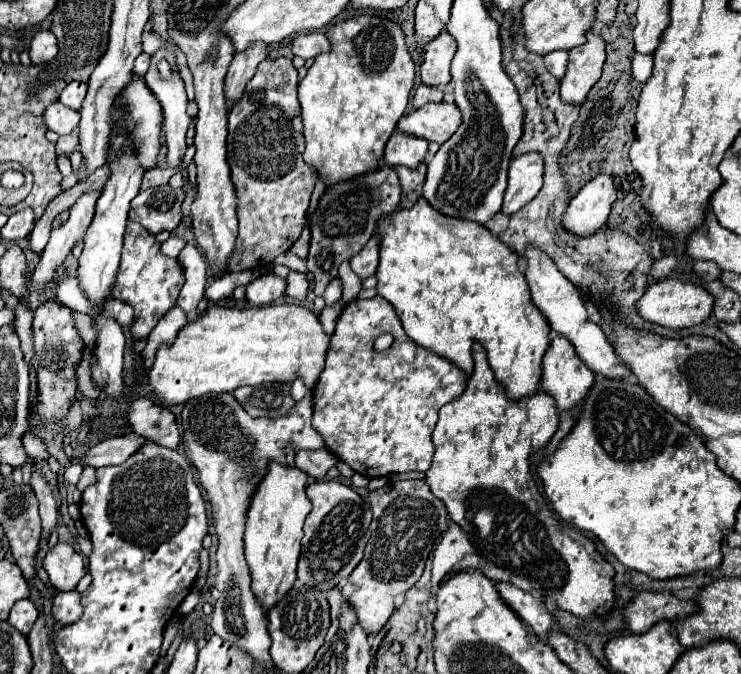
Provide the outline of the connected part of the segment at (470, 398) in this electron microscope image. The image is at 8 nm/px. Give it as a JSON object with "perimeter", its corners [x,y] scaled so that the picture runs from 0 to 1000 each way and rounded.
{"perimeter":[[[748,500],[731,536],[731,574],[740,586],[729,580],[726,586],[702,595],[686,595],[680,574],[664,559],[667,553],[656,536],[656,521],[648,509],[640,509],[637,527],[640,556],[634,559],[629,580],[594,607],[594,622],[583,642],[583,657],[588,660],[588,669],[583,690],[575,699],[575,717],[580,728],[594,743],[599,743],[607,770],[634,794],[634,803],[648,826],[661,829],[675,844],[710,859],[726,880],[737,877],[737,886],[748,889],[750,901],[758,907],[767,907],[788,921],[810,912],[810,904],[812,912],[818,912],[829,901],[829,841],[812,829],[812,823],[804,818],[802,806],[794,797],[748,770],[748,761],[742,761],[734,737],[726,731],[726,723],[715,705],[715,675],[737,663],[750,642],[753,610],[769,610],[772,604],[785,598],[791,580],[802,568],[802,553],[785,539],[785,533],[775,521],[775,512],[767,503]]]}

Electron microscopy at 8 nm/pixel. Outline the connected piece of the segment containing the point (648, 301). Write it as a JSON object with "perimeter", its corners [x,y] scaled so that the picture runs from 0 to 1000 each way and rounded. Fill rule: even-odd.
{"perimeter":[[[896,414],[896,417],[885,417],[883,423],[874,423],[866,444],[861,444],[858,450],[858,461],[866,473],[901,488],[923,488],[942,482],[961,467],[961,455],[964,455],[964,441],[950,426],[920,420],[912,414]]]}

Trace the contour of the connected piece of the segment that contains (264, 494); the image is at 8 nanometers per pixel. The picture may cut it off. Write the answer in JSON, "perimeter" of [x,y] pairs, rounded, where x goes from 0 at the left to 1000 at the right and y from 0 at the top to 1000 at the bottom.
{"perimeter":[[[364,687],[364,699],[351,717],[348,728],[337,743],[337,755],[332,764],[332,791],[329,791],[329,812],[332,812],[332,832],[340,850],[340,877],[345,889],[354,895],[354,904],[362,907],[381,889],[399,862],[399,832],[405,823],[405,803],[408,803],[408,779],[413,764],[418,761],[421,746],[416,743],[413,726],[416,705],[402,693],[381,693]]]}

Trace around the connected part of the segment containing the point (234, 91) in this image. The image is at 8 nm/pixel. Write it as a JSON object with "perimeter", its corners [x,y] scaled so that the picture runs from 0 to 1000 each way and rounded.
{"perimeter":[[[343,64],[335,76],[316,82],[310,102],[305,108],[305,120],[302,120],[305,153],[318,153],[327,144],[332,123],[343,114],[348,93],[359,82],[362,82],[362,70],[356,64]]]}

